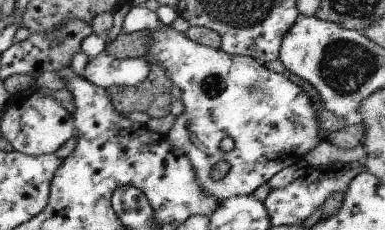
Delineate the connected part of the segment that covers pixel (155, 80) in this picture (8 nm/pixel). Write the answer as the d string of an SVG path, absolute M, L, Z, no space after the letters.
M154 62L147 77L133 88L119 88L109 94L111 107L119 114L142 112L149 119L164 118L170 112L172 83Z

